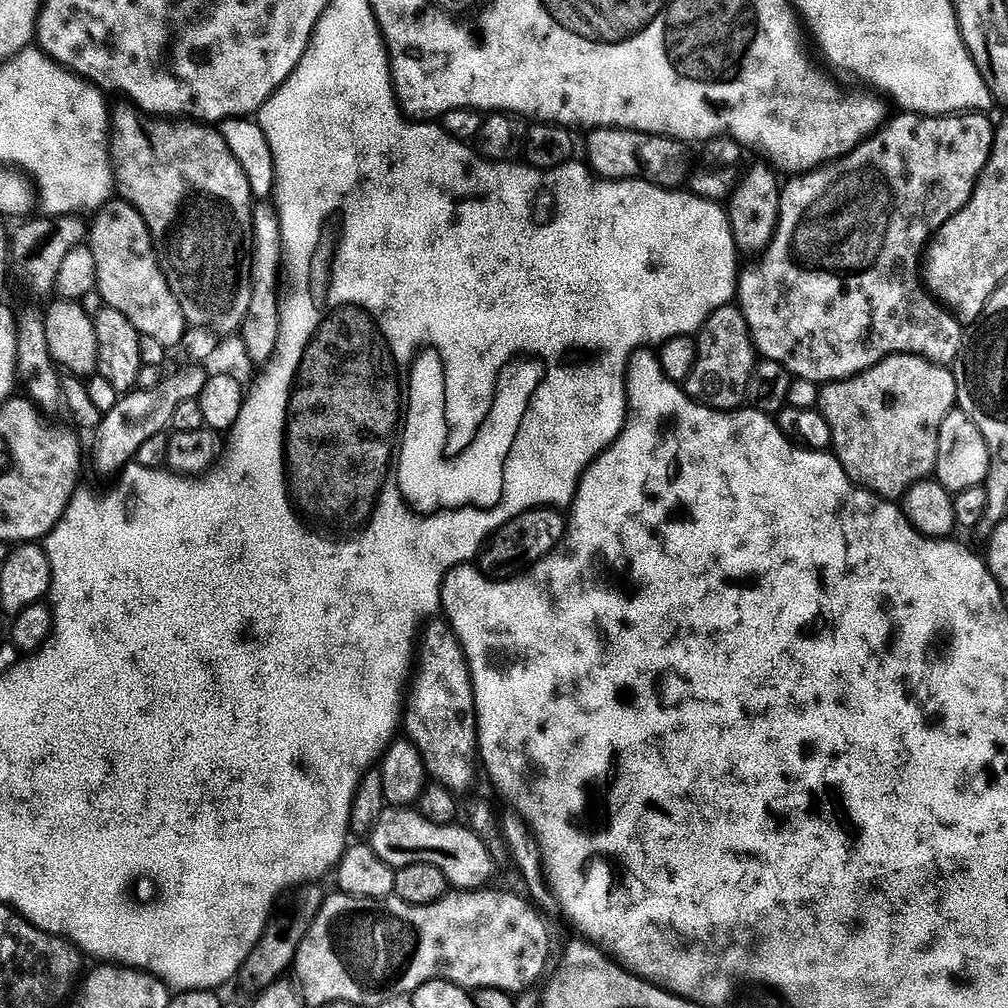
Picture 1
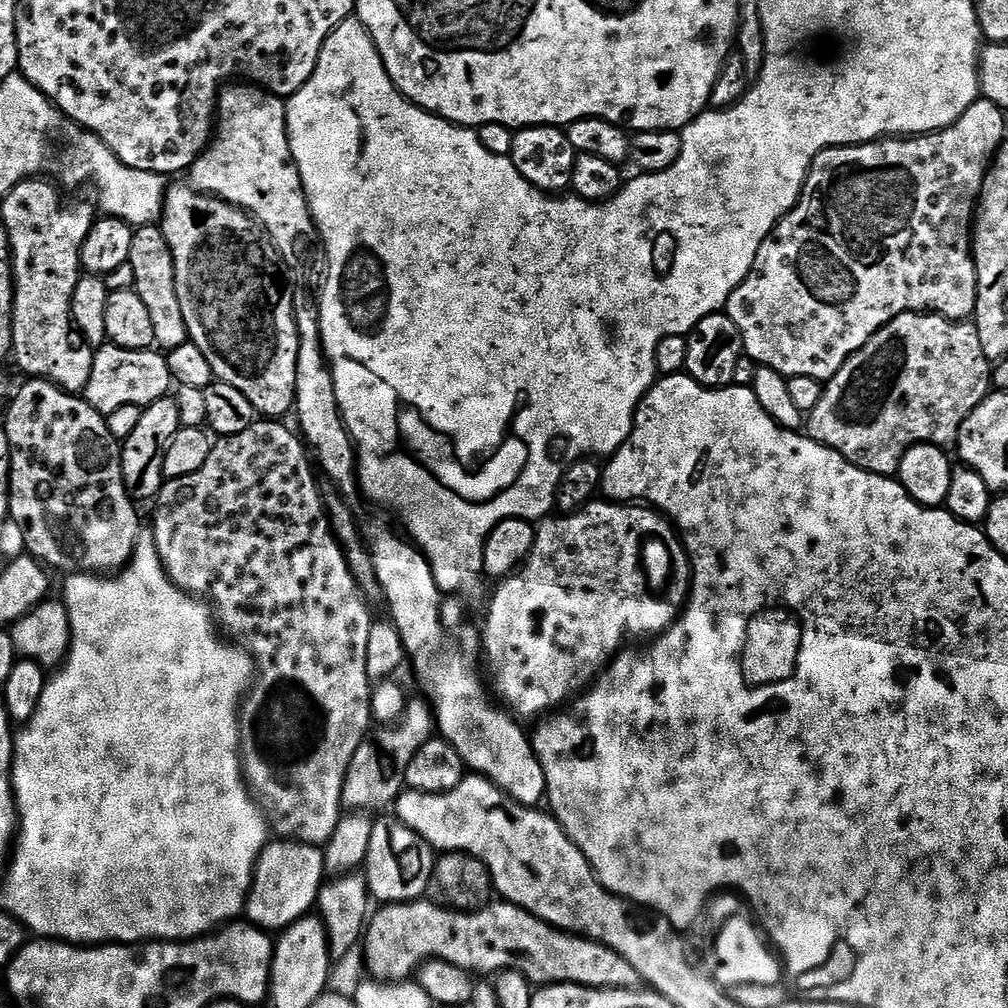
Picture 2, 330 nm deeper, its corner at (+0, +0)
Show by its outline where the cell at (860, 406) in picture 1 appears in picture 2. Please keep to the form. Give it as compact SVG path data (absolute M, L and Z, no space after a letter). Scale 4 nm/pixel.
M935 314L921 315L919 320L920 336L908 336L905 340L900 340L897 344L892 344L889 348L882 349L876 356L876 365L865 376L858 377L849 386L848 392L842 393L841 396L825 394L816 409L812 411L806 420L807 435L811 436L813 440L818 441L820 444L825 444L827 448L834 450L838 454L842 454L842 458L846 458L854 466L858 466L862 470L873 472L879 476L895 477L900 471L902 458L916 444L937 444L942 449L947 449L949 447L948 444L955 445L960 439L960 431L966 422L966 418L970 418L972 411L990 395L990 389L994 384L993 365L986 358L986 354L982 350L982 342L971 323L948 320L945 316Z

